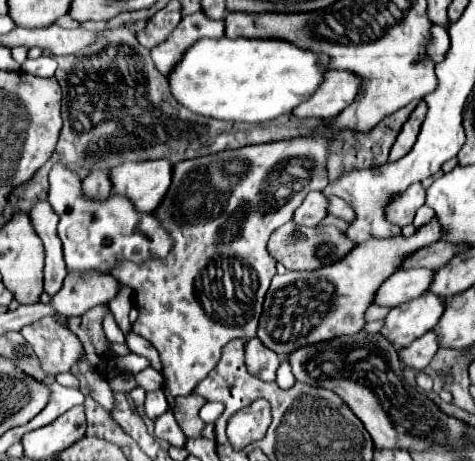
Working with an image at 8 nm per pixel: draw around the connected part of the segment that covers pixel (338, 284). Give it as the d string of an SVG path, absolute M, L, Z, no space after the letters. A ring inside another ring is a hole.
M433 218L429 224L417 228L417 232L409 238L369 238L331 266L311 272L285 272L283 276L275 274L259 320L259 340L279 358L287 358L287 354L299 346L359 332L365 326L363 314L371 306L381 282L395 274L401 268L401 262L415 254L415 250L431 246L441 238L443 228L439 226L439 220Z

